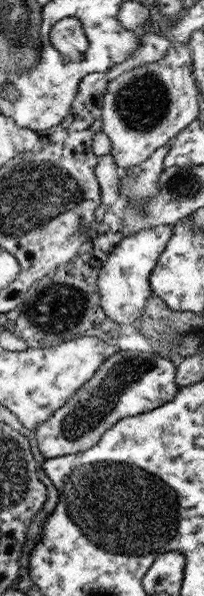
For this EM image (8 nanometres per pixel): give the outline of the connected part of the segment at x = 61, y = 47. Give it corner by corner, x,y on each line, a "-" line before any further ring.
64,18
55,23
51,31
51,43
67,62
81,62
89,49
82,21
76,18

